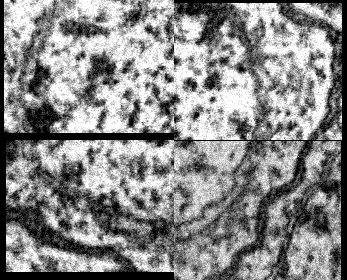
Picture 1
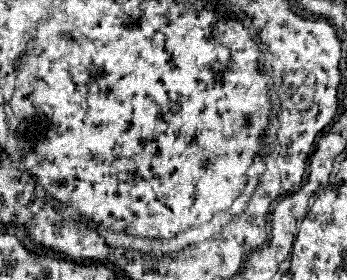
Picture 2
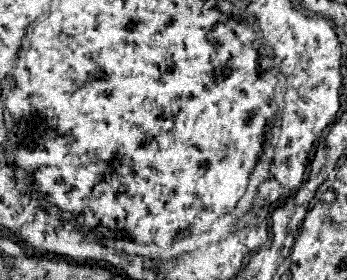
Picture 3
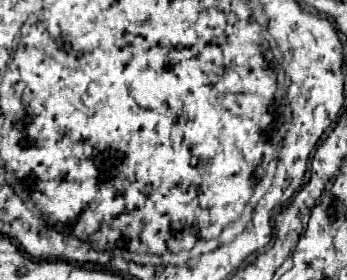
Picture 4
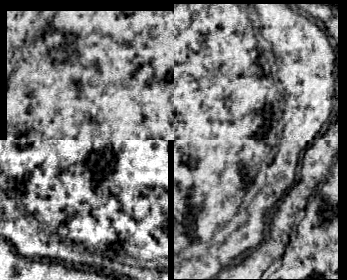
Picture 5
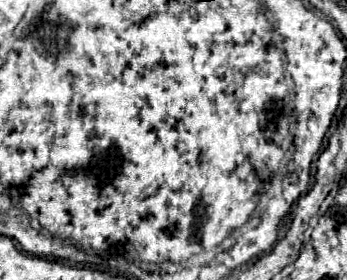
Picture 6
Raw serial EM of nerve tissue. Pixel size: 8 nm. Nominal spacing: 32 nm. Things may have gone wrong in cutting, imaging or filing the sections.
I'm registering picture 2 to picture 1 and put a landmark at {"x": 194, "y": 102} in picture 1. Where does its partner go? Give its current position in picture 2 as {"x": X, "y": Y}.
{"x": 199, "y": 99}

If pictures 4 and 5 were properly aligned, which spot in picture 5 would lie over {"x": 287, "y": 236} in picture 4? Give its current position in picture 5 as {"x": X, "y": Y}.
{"x": 277, "y": 234}

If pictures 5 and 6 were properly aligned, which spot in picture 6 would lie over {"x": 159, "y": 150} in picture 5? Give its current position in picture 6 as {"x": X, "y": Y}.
{"x": 166, "y": 150}

